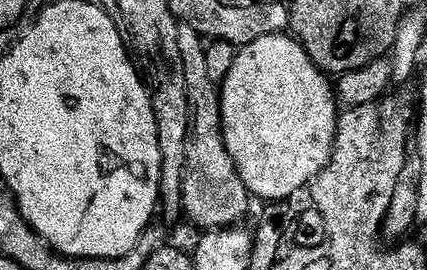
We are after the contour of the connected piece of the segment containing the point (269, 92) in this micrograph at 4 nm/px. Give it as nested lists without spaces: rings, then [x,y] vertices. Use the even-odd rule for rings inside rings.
[[[280,34],[278,36],[266,36],[265,38],[257,38],[257,42],[249,42],[248,44],[242,45],[235,53],[235,61],[233,62],[233,70],[229,70],[227,77],[223,79],[221,85],[221,91],[219,94],[219,101],[221,102],[221,122],[223,123],[223,137],[225,138],[225,146],[229,150],[229,156],[233,158],[233,162],[237,166],[237,174],[241,174],[241,182],[245,182],[248,192],[251,193],[252,197],[258,198],[259,196],[263,199],[263,202],[272,201],[290,201],[293,196],[297,195],[299,191],[306,189],[313,181],[315,181],[319,175],[322,174],[327,168],[327,163],[331,161],[331,155],[335,153],[335,135],[339,132],[339,117],[341,115],[340,105],[337,103],[337,92],[334,87],[331,88],[327,85],[328,77],[325,75],[322,68],[319,68],[313,61],[309,58],[309,54],[305,49],[301,47],[298,40],[295,39],[294,35],[291,34]]]

